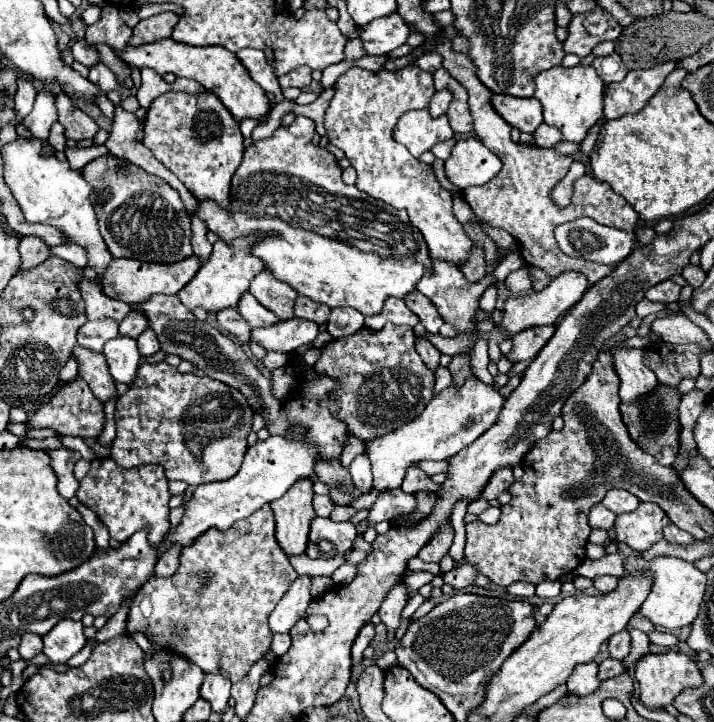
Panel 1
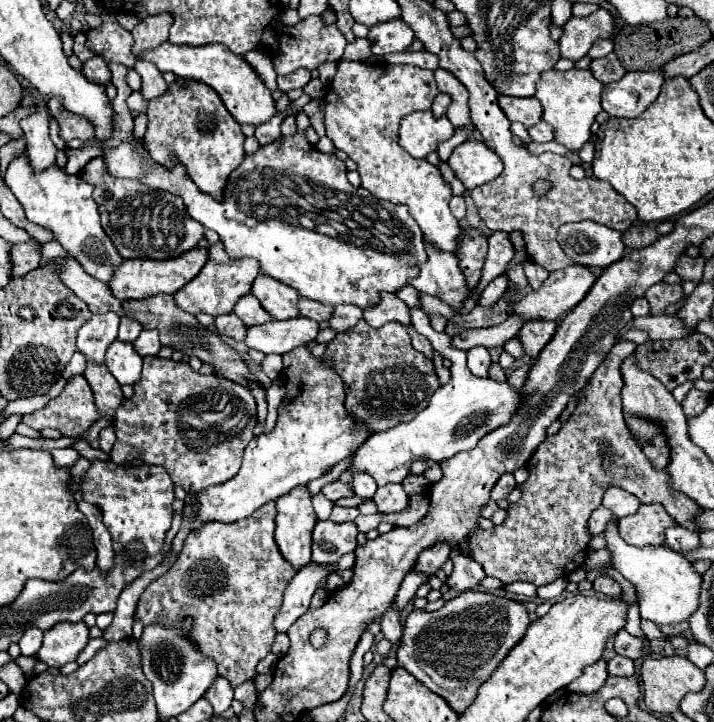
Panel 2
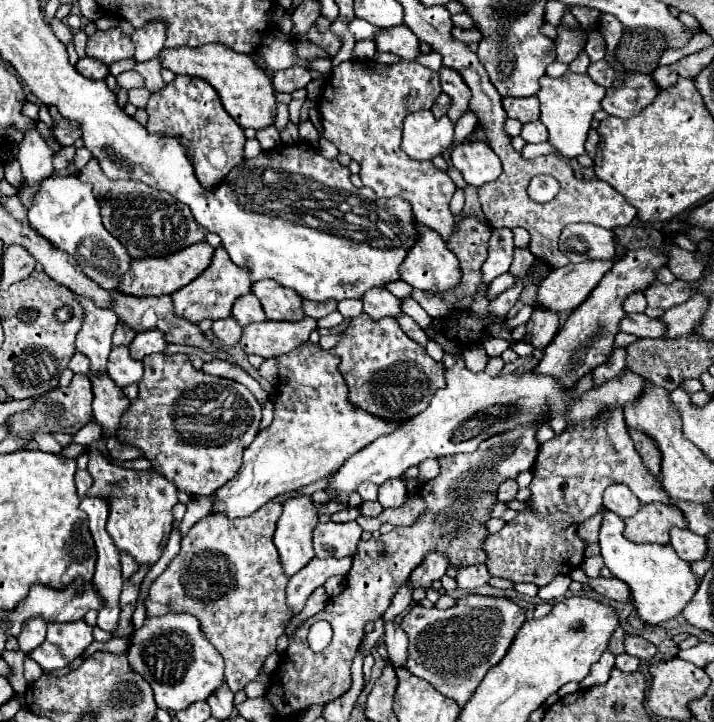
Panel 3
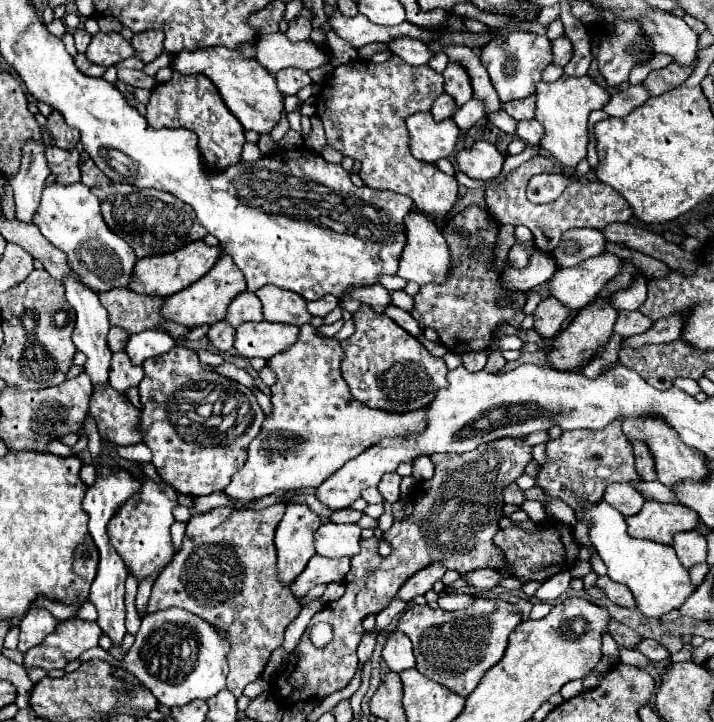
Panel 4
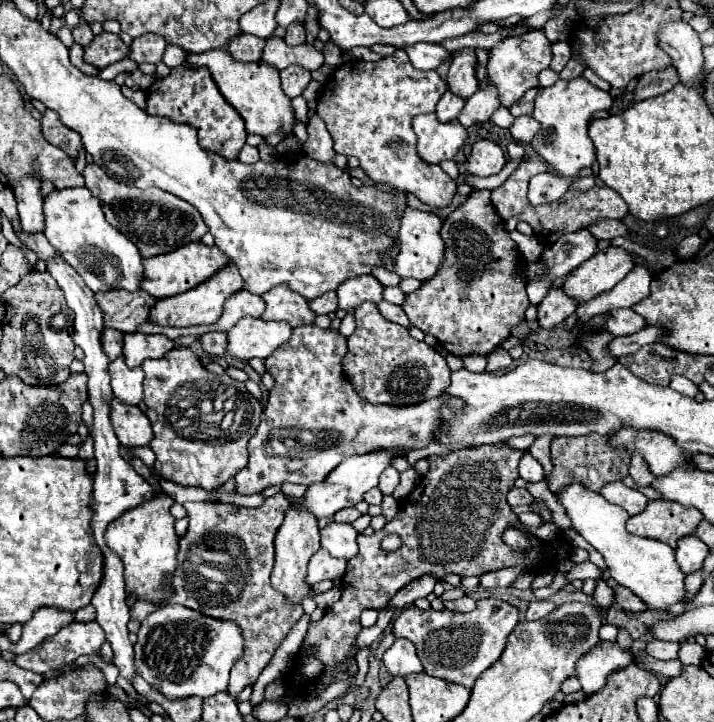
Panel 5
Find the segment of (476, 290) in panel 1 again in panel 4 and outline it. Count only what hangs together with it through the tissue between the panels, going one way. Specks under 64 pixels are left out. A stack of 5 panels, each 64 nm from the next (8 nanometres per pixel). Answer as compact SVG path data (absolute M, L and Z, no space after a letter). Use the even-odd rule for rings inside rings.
M410 212L406 216L406 232L408 232L408 244L404 246L404 252L400 258L400 268L396 274L408 282L416 282L418 286L426 286L430 282L442 284L450 272L450 250L448 250L448 244L444 240L440 228L426 216L422 216L418 212Z

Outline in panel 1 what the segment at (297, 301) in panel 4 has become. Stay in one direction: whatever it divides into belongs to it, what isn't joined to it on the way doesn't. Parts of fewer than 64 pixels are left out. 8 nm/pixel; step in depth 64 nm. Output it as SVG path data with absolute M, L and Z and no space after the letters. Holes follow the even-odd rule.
M262 270L250 284L250 294L268 310L272 310L282 320L292 318L292 304L296 300L296 292L290 284L274 278L270 270Z

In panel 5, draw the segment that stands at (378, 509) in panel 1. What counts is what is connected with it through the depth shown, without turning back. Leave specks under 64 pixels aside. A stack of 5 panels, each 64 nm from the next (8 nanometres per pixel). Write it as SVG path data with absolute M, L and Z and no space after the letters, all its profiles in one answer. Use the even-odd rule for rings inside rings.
M392 466L392 468L386 468L386 470L382 472L378 488L380 488L382 494L386 496L386 494L392 494L392 492L394 492L394 488L398 486L398 482L400 482L400 474L398 474L398 470Z

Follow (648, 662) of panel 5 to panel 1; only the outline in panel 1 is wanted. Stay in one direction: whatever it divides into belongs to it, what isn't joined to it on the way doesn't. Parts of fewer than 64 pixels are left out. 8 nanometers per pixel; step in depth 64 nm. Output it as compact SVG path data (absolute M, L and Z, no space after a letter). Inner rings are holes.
M604 660L604 662L598 664L598 668L602 670L602 674L598 674L600 680L608 680L608 678L614 678L616 674L620 674L620 672L626 672L622 662L616 662L616 660Z

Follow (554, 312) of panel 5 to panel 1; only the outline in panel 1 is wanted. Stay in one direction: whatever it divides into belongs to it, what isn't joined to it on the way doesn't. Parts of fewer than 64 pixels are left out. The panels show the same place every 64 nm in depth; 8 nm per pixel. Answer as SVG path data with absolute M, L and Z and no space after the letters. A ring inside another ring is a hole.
M544 326L544 328L528 328L512 338L512 350L508 354L508 360L512 364L532 360L552 338L554 326Z

